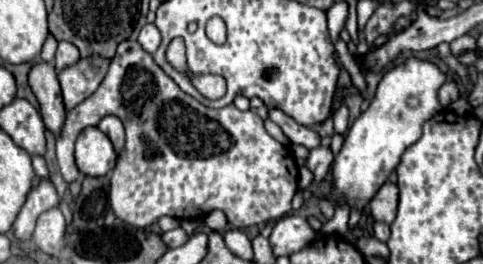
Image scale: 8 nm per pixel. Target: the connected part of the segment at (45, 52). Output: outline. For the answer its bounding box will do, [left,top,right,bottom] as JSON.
[40,34,58,62]

